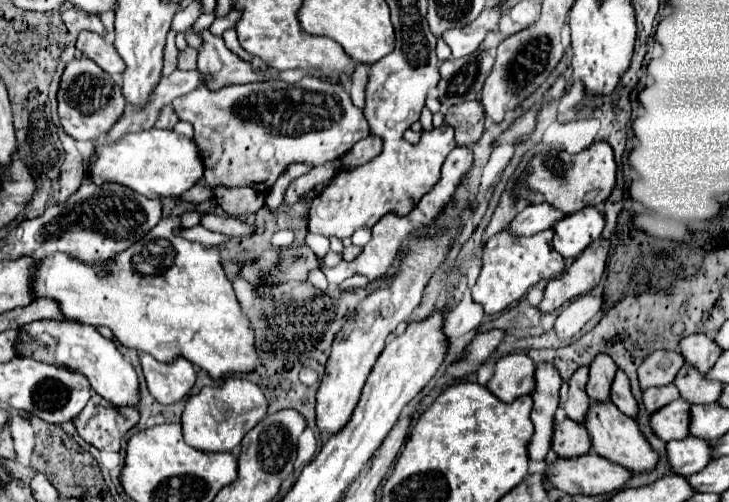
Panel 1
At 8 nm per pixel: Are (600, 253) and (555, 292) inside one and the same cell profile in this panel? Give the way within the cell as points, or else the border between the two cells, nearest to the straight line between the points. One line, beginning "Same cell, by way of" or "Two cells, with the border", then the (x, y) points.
Same cell, by way of (580, 275)

